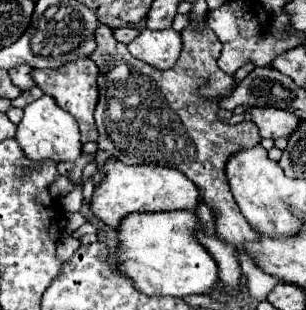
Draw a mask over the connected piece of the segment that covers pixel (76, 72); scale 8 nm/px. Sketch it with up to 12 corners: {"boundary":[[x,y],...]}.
{"boundary":[[90,58],[32,70],[36,86],[96,140],[98,68]]}

